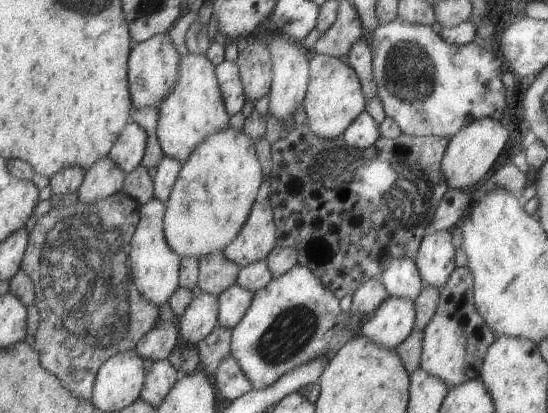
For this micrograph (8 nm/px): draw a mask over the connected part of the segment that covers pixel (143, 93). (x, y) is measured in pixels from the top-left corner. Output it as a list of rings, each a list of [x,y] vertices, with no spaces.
[[[167,33],[153,35],[143,42],[132,44],[126,68],[131,106],[136,109],[157,107],[177,82],[179,61],[180,54]]]

